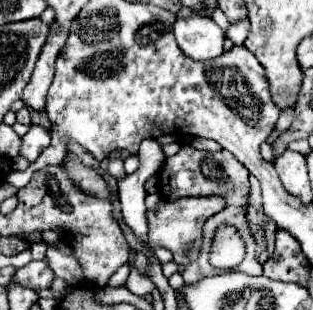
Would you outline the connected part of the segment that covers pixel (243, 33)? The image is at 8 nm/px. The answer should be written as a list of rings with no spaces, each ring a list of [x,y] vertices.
[[[249,20],[231,24],[229,30],[227,30],[227,38],[233,40],[233,44],[243,44],[243,40],[247,38],[247,34],[249,34]]]

